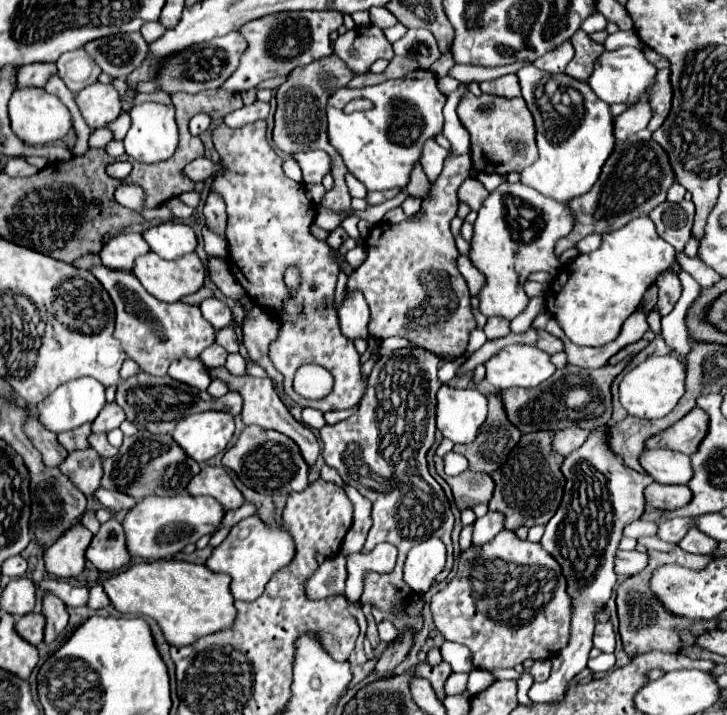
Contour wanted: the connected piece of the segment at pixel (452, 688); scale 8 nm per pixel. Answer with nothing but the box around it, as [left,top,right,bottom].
[446,673,468,696]

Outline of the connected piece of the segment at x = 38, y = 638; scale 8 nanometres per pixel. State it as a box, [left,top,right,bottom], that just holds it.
[16,614,44,646]

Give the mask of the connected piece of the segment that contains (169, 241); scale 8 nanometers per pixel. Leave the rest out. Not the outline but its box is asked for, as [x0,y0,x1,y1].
[142,222,196,260]

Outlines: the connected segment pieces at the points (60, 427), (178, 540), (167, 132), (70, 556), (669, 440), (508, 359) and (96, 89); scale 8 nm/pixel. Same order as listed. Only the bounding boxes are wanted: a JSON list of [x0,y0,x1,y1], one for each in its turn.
[[38,376,106,434],[122,494,224,560],[124,102,178,162],[44,524,92,578],[646,408,708,454],[484,344,556,390],[76,84,122,130]]

